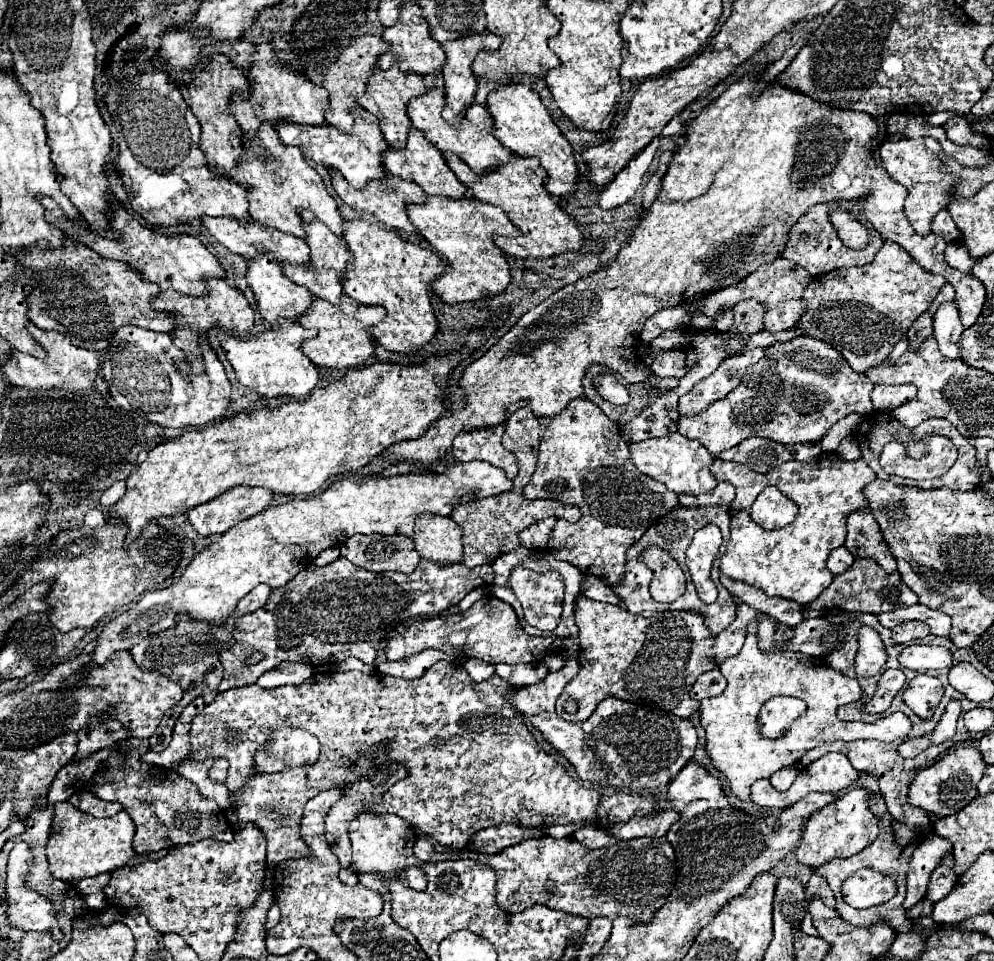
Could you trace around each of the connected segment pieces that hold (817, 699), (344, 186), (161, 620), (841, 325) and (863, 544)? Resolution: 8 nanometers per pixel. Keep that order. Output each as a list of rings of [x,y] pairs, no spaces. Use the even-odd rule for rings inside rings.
[[[756,623],[748,625],[746,643],[736,657],[728,657],[720,671],[728,681],[728,687],[722,695],[712,699],[702,699],[700,707],[700,723],[706,731],[706,749],[710,753],[710,759],[718,771],[726,775],[730,781],[730,789],[736,797],[742,801],[750,801],[750,787],[756,779],[766,779],[772,773],[794,765],[800,761],[800,757],[824,741],[854,741],[854,739],[880,739],[880,741],[896,741],[904,739],[910,729],[910,717],[904,713],[892,713],[886,719],[878,719],[876,723],[846,723],[836,717],[836,711],[840,705],[848,705],[852,701],[862,699],[862,689],[856,679],[850,679],[826,663],[810,657],[800,655],[792,651],[780,651],[778,645],[788,641],[792,635],[790,627],[778,625],[776,629],[776,645],[770,653],[760,653],[756,643]],[[775,696],[791,696],[802,699],[808,709],[802,717],[798,717],[792,727],[786,731],[782,739],[770,741],[764,739],[758,733],[756,727],[756,715],[764,701]]]
[[[340,173],[332,175],[332,185],[334,185],[334,191],[340,195],[340,199],[350,205],[352,209],[358,209],[358,211],[366,211],[370,213],[374,219],[378,219],[380,223],[384,223],[386,227],[392,227],[392,229],[398,229],[402,233],[408,233],[408,235],[414,235],[416,233],[416,227],[412,225],[412,221],[408,219],[408,205],[424,205],[426,203],[426,193],[416,185],[416,183],[410,183],[410,181],[402,181],[394,175],[388,173],[388,179],[384,181],[378,181],[378,183],[368,183],[366,189],[362,191],[356,191]]]
[[[484,461],[456,463],[446,473],[430,477],[422,473],[392,475],[392,477],[348,477],[332,483],[324,493],[298,499],[292,503],[268,507],[256,517],[240,521],[226,531],[218,541],[210,543],[204,551],[196,553],[180,579],[166,589],[144,593],[140,601],[126,613],[112,619],[96,637],[92,661],[86,663],[80,673],[88,673],[92,667],[102,667],[114,651],[128,649],[128,645],[140,643],[148,635],[168,631],[184,615],[198,623],[224,625],[236,603],[252,591],[258,583],[266,583],[272,589],[284,587],[296,573],[300,573],[316,555],[328,547],[340,547],[356,533],[382,533],[382,535],[406,535],[412,537],[414,519],[422,513],[450,517],[456,505],[494,497],[512,488],[512,479],[506,471],[492,467]]]
[[[886,241],[872,263],[814,277],[804,291],[804,315],[794,329],[836,347],[854,371],[866,373],[868,367],[888,359],[894,345],[906,335],[912,321],[930,307],[944,283],[940,275],[924,271],[900,245]]]
[[[868,507],[848,515],[846,525],[848,525],[848,535],[844,545],[854,557],[870,557],[882,569],[886,569],[886,573],[892,573],[896,569],[892,551],[888,551],[888,543],[884,543],[880,527]]]

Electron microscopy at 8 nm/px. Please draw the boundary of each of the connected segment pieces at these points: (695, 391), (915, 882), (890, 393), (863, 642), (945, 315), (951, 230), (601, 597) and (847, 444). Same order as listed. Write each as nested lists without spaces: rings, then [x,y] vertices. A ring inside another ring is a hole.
[[[752,349],[744,355],[724,359],[720,363],[720,367],[710,377],[698,381],[688,395],[680,397],[680,403],[678,403],[680,415],[700,413],[702,409],[706,409],[708,403],[726,397],[728,391],[738,387],[738,383],[742,381],[744,371],[750,365],[758,363],[758,359],[762,359],[762,357],[764,357],[764,349]]]
[[[937,834],[926,837],[914,851],[908,867],[908,879],[906,879],[906,899],[904,909],[910,909],[914,903],[922,901],[926,895],[926,885],[930,881],[932,871],[940,863],[940,859],[946,853],[952,853],[952,843]]]
[[[913,384],[875,385],[872,391],[872,403],[876,411],[894,411],[916,396],[917,388]]]
[[[860,625],[858,627],[858,653],[856,653],[856,663],[854,663],[856,673],[864,679],[874,677],[880,673],[886,659],[888,659],[888,653],[880,635],[872,627]]]
[[[956,303],[940,305],[934,315],[934,337],[938,341],[940,353],[950,359],[960,359],[960,335],[964,327],[960,325]]]
[[[940,211],[934,217],[934,221],[932,221],[932,233],[944,237],[948,243],[952,243],[952,241],[956,241],[960,237],[958,229],[956,229],[956,225],[954,225],[954,221],[952,221],[952,217],[950,217],[948,211]]]
[[[586,575],[582,583],[582,595],[594,601],[608,601],[608,603],[620,603],[620,599],[594,575]]]
[[[846,437],[842,439],[840,447],[838,447],[838,455],[846,461],[854,461],[854,459],[860,459],[860,447],[856,443],[854,437]]]

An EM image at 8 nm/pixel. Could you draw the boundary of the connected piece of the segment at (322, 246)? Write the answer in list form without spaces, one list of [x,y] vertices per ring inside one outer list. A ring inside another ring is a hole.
[[[302,211],[302,217],[304,217],[304,223],[306,223],[312,267],[282,263],[282,271],[296,285],[304,285],[314,297],[320,297],[320,299],[326,299],[326,301],[330,301],[334,305],[340,305],[340,297],[342,297],[342,291],[344,291],[344,287],[342,287],[342,275],[346,271],[346,265],[348,265],[348,259],[350,259],[350,251],[344,245],[344,239],[336,237],[324,223],[314,221],[314,217],[312,217],[310,211]]]

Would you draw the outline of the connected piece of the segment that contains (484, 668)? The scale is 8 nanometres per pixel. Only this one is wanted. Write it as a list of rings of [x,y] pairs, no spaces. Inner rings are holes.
[[[468,659],[464,663],[464,669],[472,677],[472,681],[476,681],[476,683],[482,683],[484,679],[488,679],[488,677],[494,675],[494,665],[488,665],[488,663],[480,661],[480,659]]]

